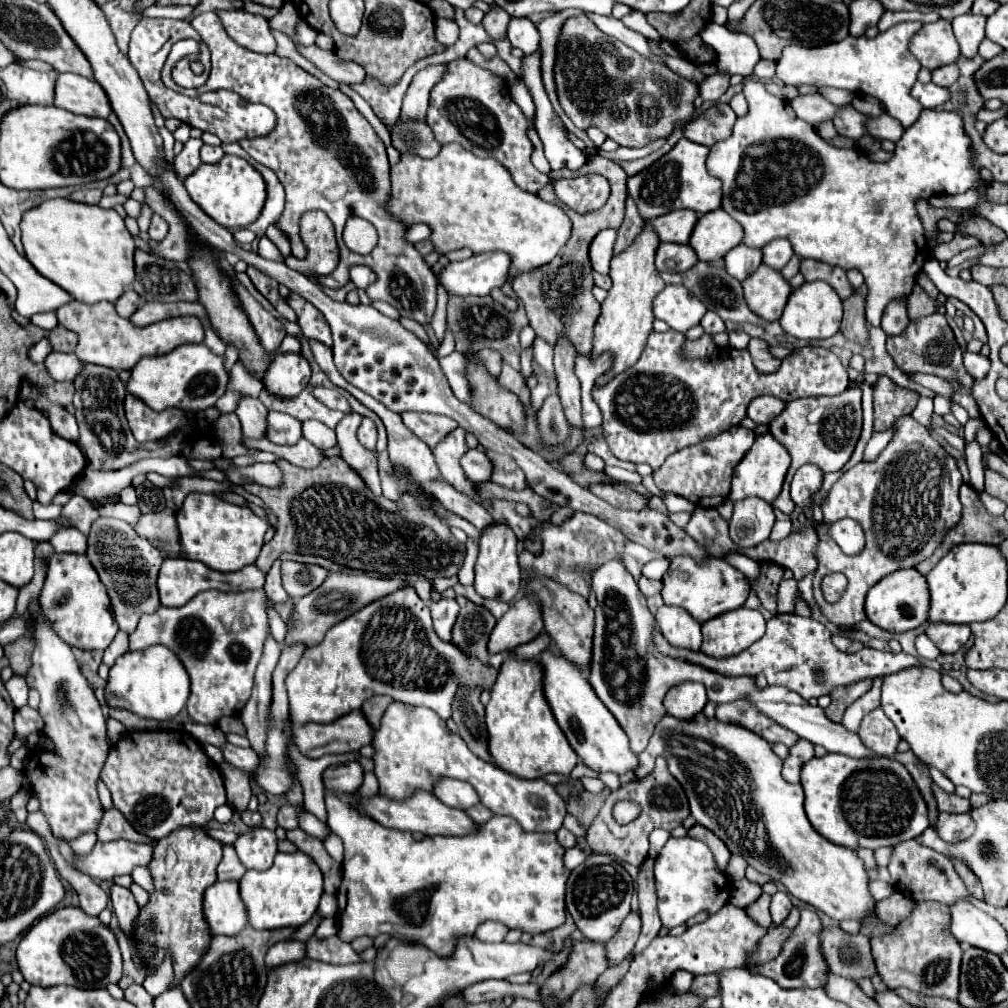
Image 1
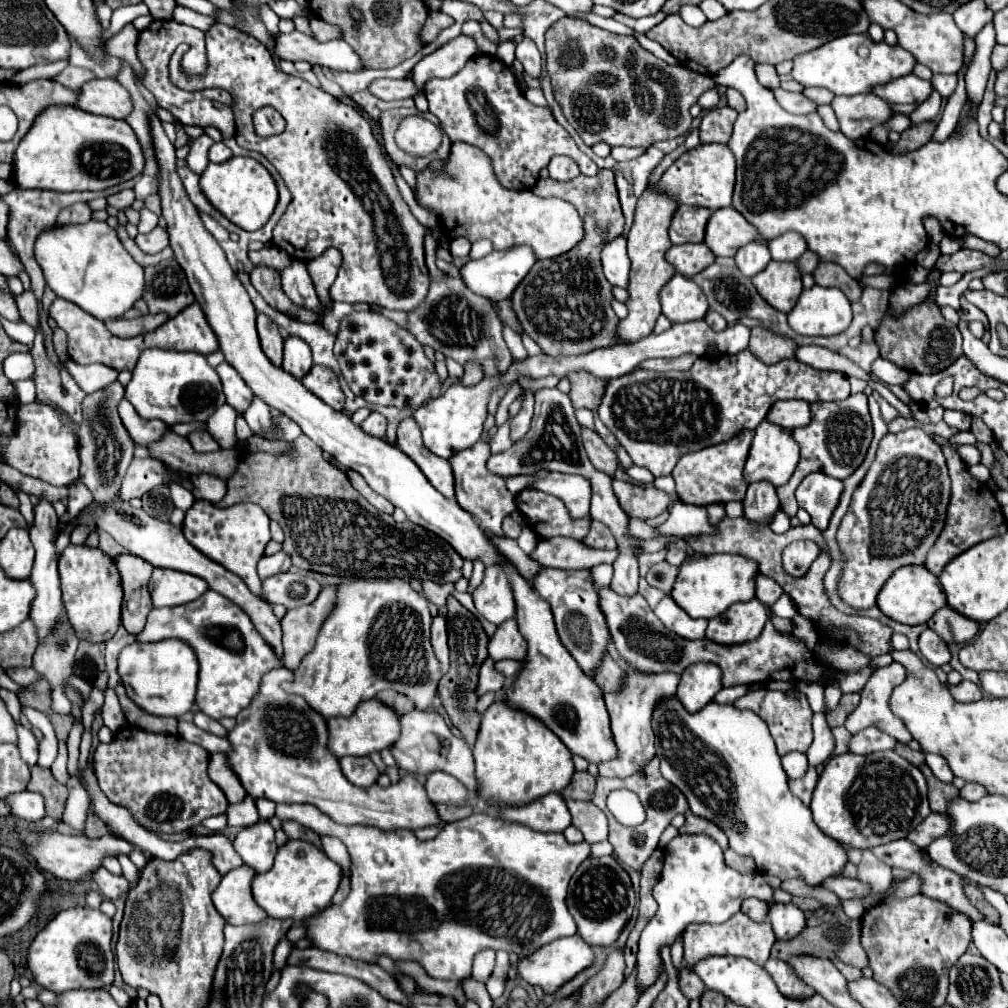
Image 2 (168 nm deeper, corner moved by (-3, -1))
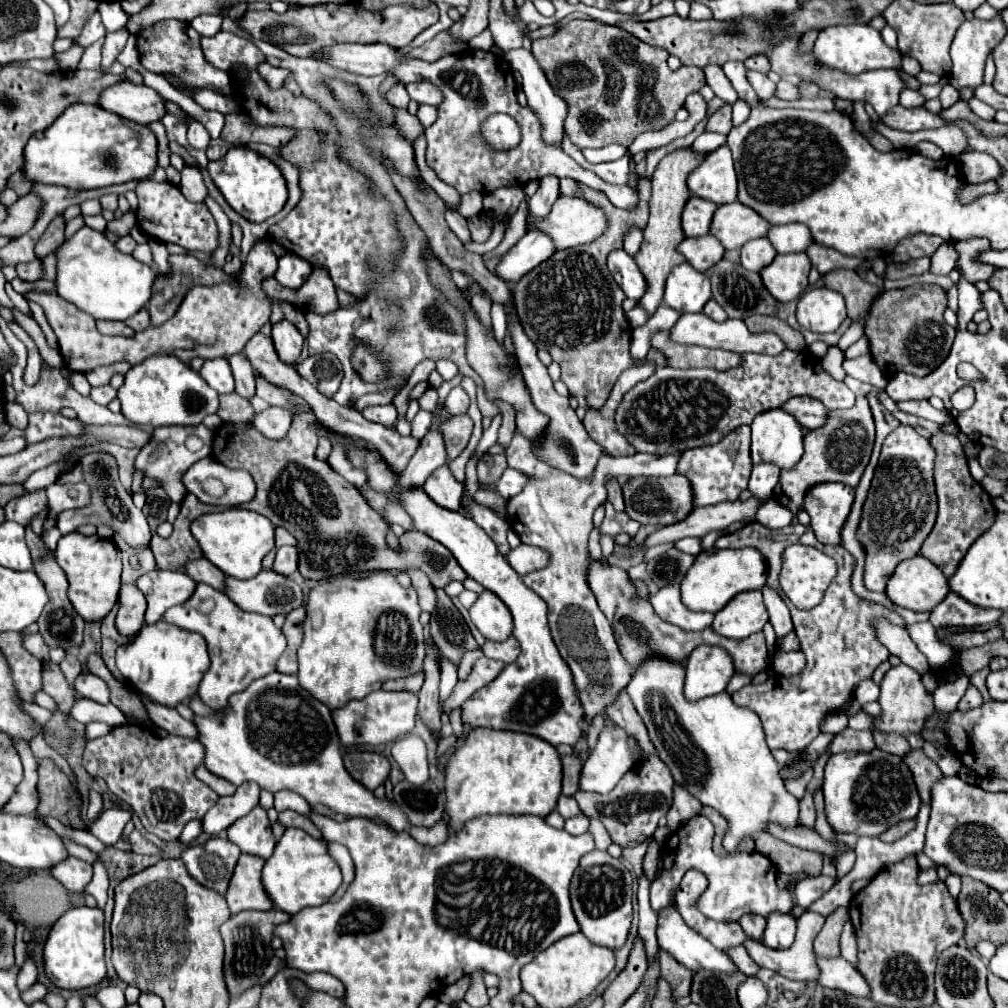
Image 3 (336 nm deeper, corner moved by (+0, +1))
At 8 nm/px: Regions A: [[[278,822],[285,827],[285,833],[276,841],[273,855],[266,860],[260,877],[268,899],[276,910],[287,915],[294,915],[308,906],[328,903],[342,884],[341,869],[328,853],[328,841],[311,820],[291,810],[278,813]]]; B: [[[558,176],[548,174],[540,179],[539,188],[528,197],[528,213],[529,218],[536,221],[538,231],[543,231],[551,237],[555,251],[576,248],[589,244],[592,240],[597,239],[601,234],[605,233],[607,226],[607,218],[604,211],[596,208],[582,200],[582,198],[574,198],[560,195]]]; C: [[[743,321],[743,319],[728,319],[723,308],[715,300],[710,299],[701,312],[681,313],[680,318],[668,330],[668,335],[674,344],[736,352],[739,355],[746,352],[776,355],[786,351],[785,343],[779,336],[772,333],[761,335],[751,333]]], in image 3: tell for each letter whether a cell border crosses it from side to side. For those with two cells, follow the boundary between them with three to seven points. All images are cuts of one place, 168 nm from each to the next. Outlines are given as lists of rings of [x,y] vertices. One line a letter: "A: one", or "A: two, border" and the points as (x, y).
A: two, border (285, 829), (299, 827), (315, 838), (322, 839)
B: two, border (559, 194), (547, 214), (536, 221)
C: two, border (702, 312), (715, 321), (727, 319)

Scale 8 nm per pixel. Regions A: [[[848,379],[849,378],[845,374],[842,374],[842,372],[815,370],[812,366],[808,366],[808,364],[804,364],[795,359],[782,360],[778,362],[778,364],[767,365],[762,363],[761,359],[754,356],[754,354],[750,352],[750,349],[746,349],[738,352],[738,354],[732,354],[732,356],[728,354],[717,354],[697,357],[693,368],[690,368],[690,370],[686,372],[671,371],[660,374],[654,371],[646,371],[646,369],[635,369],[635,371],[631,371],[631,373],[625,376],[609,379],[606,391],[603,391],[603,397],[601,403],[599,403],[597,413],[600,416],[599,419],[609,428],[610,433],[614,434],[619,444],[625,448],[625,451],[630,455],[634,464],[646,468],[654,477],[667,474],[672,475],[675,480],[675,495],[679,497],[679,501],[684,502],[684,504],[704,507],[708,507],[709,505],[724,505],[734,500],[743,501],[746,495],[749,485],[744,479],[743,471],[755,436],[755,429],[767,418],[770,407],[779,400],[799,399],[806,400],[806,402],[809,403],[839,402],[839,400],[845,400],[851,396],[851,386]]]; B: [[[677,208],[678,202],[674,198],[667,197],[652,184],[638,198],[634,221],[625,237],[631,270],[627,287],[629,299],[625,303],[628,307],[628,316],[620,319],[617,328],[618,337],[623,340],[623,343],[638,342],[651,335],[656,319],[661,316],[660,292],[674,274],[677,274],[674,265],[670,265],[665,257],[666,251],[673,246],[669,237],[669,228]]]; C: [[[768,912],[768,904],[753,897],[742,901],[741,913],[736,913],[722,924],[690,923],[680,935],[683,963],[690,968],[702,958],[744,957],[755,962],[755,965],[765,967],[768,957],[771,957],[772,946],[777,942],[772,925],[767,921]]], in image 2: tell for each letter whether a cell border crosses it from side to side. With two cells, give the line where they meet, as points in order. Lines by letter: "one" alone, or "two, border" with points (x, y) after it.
A: two, border (754, 430), (744, 429), (725, 441), (685, 453), (675, 463), (671, 473)
B: one
C: two, border (741, 913), (743, 912), (753, 921), (766, 921)

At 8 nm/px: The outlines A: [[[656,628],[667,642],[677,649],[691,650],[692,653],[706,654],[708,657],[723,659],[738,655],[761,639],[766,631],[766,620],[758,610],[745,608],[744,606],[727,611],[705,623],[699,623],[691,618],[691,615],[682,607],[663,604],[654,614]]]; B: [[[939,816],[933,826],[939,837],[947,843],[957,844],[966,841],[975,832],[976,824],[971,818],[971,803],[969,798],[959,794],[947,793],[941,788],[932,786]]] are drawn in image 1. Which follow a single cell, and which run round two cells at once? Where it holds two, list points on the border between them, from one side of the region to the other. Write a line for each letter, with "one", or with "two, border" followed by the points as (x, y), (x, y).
A: two, border (702, 623), (700, 625), (700, 651)
B: two, border (940, 812), (954, 813), (967, 813)

